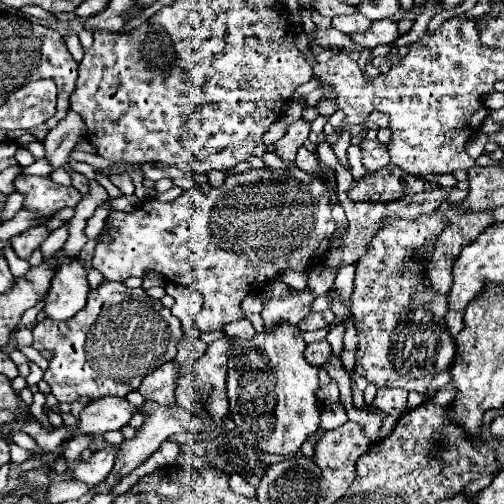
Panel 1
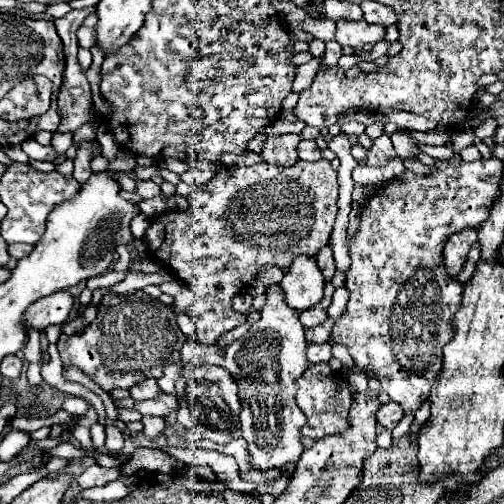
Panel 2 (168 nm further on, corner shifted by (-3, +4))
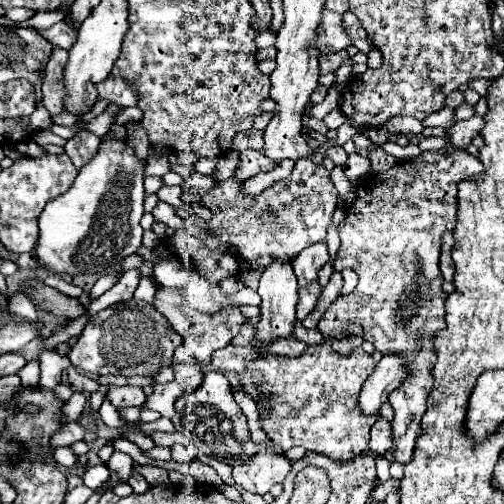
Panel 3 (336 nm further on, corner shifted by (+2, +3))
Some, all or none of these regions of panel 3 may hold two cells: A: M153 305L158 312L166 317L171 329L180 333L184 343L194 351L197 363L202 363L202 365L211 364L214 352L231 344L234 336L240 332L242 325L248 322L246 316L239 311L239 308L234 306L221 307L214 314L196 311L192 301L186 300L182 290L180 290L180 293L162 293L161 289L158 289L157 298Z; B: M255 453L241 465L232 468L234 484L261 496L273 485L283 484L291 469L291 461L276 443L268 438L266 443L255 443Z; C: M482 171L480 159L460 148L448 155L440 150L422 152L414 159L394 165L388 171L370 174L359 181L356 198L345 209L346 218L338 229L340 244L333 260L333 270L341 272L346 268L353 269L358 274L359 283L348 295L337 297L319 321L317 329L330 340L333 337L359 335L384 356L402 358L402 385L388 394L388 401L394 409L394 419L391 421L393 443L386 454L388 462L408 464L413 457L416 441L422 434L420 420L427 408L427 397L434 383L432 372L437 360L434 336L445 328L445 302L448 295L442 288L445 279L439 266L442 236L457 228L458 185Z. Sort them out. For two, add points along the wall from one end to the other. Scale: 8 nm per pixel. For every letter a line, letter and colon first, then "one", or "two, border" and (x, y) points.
A: one
B: one
C: one

